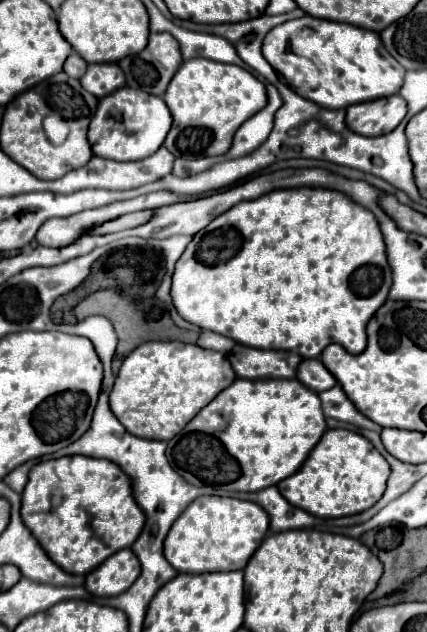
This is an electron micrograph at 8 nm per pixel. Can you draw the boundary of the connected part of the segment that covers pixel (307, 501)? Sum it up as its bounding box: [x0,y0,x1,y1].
[278,430,390,518]

